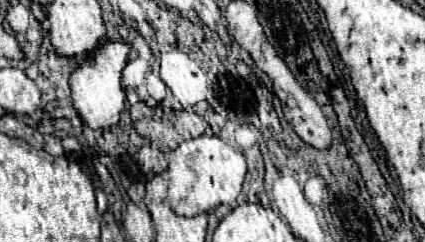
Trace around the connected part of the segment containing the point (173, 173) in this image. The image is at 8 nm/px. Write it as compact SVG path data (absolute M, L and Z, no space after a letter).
M198 136L192 140L184 140L176 150L166 154L168 158L168 200L176 214L180 216L196 216L200 212L208 215L208 210L229 204L237 205L236 199L242 192L244 176L246 176L246 158L240 150L232 148L218 136Z

